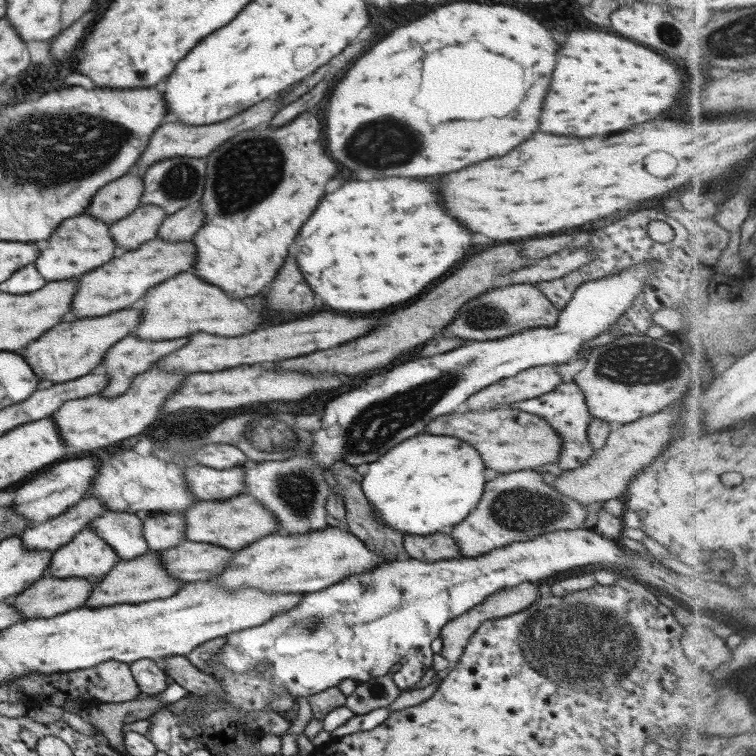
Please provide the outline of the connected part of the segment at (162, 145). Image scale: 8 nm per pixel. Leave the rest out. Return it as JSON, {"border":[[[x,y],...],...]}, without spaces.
{"border":[[[264,100],[248,110],[244,110],[242,114],[230,118],[230,120],[225,122],[220,122],[214,125],[206,126],[188,126],[186,124],[178,124],[178,122],[172,122],[164,124],[164,126],[159,126],[150,137],[146,149],[140,153],[138,157],[138,174],[140,177],[144,174],[146,167],[160,162],[160,160],[166,160],[166,158],[174,158],[178,156],[190,156],[190,158],[205,158],[213,150],[216,150],[221,144],[224,144],[227,140],[230,140],[233,136],[240,134],[248,130],[248,128],[254,128],[262,122],[270,122],[270,118],[276,114],[278,110],[278,100]]]}

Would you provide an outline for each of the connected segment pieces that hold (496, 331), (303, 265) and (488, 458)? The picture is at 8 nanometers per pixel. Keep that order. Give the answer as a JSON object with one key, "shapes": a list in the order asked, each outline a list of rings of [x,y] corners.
{"shapes":[[[[513,284],[490,289],[464,303],[456,312],[454,321],[446,325],[444,333],[447,336],[462,338],[465,342],[499,339],[508,335],[519,334],[524,330],[554,326],[558,316],[559,311],[556,306],[535,285]]],[[[384,178],[370,182],[352,180],[340,186],[336,194],[326,194],[320,200],[320,208],[316,208],[306,220],[304,230],[300,228],[292,250],[306,284],[322,298],[324,308],[334,312],[368,314],[402,304],[424,292],[430,282],[444,276],[450,266],[466,256],[466,250],[472,244],[470,240],[472,234],[462,230],[454,218],[440,210],[434,184],[408,178]]],[[[506,406],[440,416],[426,426],[426,434],[456,436],[458,440],[472,444],[478,450],[484,466],[500,473],[536,470],[536,467],[542,465],[558,464],[560,449],[562,449],[562,438],[544,418]]]]}

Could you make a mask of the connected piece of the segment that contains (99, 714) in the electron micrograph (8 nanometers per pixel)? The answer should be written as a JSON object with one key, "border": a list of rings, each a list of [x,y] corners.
{"border":[[[148,695],[119,703],[96,703],[88,711],[85,718],[92,726],[98,727],[112,748],[120,748],[123,740],[122,727],[130,722],[148,719],[158,708],[162,710],[168,703]]]}

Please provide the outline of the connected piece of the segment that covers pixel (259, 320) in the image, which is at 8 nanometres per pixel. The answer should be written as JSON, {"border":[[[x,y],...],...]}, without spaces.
{"border":[[[186,271],[152,287],[134,306],[142,312],[142,322],[136,326],[136,336],[150,342],[162,342],[188,336],[192,332],[206,332],[214,336],[246,334],[264,324],[264,314],[252,312],[244,302],[228,298],[220,288],[204,284],[194,272]]]}

